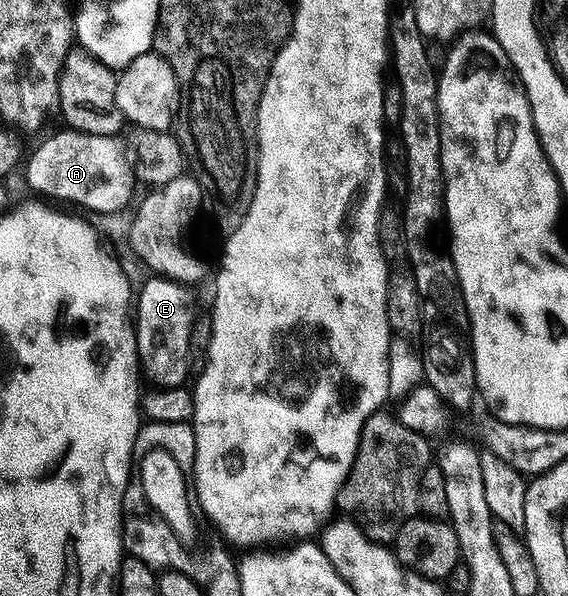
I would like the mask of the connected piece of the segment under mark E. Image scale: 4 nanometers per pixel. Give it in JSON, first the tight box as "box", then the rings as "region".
{"box":[135,276,199,390],"region":[[[152,276],[138,292],[135,303],[135,330],[137,332],[138,360],[142,366],[144,378],[159,386],[159,389],[172,390],[180,388],[184,383],[189,371],[188,355],[191,355],[192,330],[199,312],[197,303],[190,286],[181,284],[168,277]]]}

